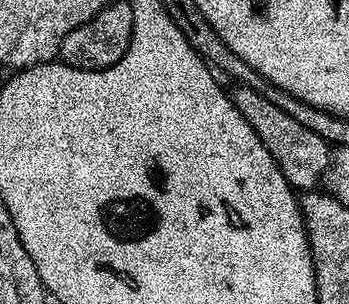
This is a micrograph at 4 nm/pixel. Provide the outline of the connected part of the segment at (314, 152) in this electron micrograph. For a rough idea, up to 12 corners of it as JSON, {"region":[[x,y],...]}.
{"region":[[240,86],[237,110],[296,190],[315,189],[328,141],[263,91]]}

